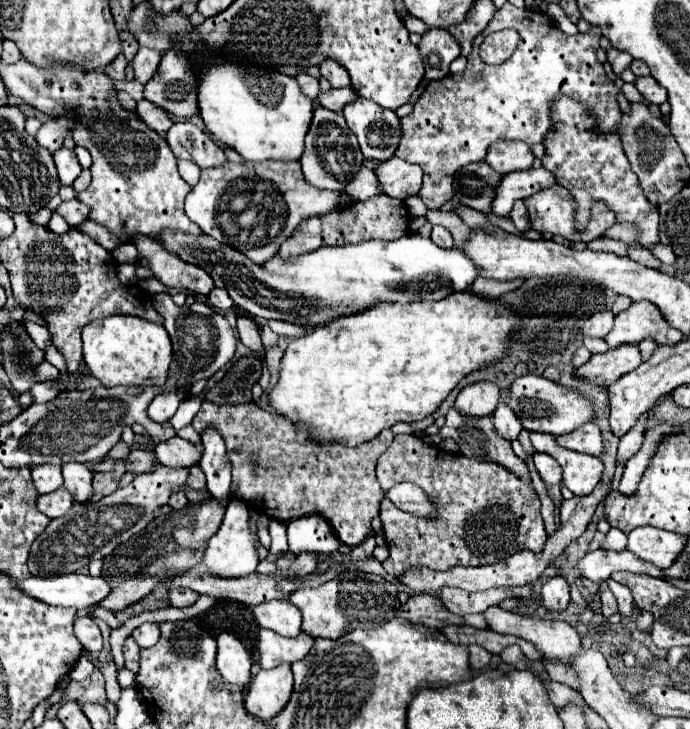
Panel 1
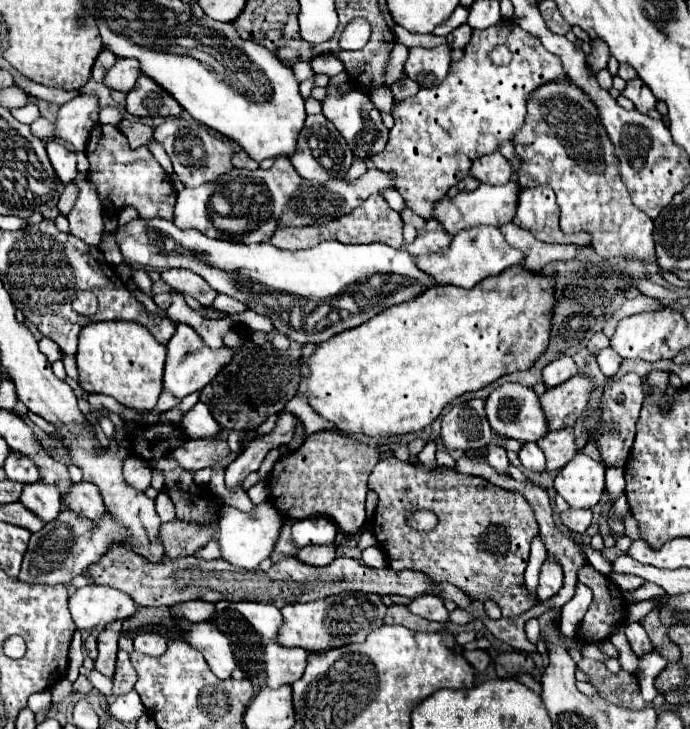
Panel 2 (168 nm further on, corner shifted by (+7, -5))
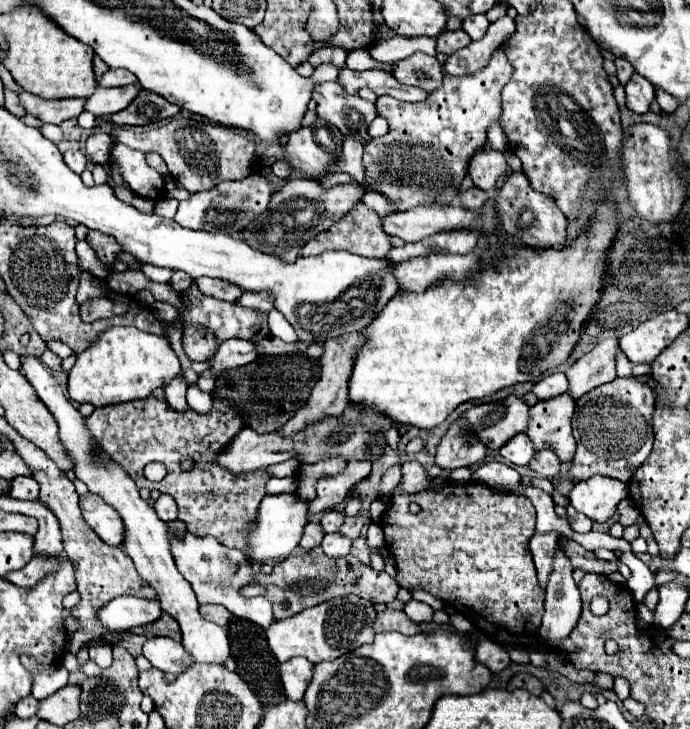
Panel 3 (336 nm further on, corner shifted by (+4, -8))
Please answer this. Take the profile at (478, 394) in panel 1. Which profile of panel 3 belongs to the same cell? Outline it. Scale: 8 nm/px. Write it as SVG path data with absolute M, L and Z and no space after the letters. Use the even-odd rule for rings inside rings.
M463 416L449 426L447 434L437 446L435 462L441 468L469 466L473 462L479 462L489 450L483 440L479 440L479 436L475 436L475 432L471 432L467 426L461 426L461 422Z

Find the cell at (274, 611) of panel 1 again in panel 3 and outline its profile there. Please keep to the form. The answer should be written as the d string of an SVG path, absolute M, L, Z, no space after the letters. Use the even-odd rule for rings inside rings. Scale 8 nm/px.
M169 532L171 538L171 552L175 558L175 564L179 568L179 572L183 574L185 580L189 580L189 584L193 586L199 604L211 602L211 604L221 604L225 606L231 614L235 614L237 618L245 618L251 620L255 624L259 624L261 628L269 628L273 624L273 609L269 600L255 596L255 598L243 598L239 594L239 590L249 584L251 580L251 564L247 562L245 554L241 550L231 550L223 544L219 544L215 538L199 538L193 534L185 534L183 538L175 538L173 532Z

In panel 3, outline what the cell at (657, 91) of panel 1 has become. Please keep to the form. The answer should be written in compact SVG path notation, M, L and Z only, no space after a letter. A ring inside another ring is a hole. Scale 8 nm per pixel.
M633 74L631 80L625 84L625 94L627 94L627 108L637 114L649 112L649 106L655 100L653 84L639 74Z

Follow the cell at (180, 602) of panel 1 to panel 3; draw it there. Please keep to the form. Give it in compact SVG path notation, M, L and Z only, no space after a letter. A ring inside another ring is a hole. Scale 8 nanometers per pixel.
M201 604L201 606L199 606L199 612L201 612L203 618L207 618L207 620L219 624L219 626L225 626L225 624L229 622L229 616L231 616L231 614L227 612L227 608L217 606L217 604Z

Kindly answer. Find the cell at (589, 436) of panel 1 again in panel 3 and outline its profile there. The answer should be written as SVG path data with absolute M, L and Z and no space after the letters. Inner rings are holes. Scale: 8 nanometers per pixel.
M549 448L539 450L535 454L535 460L529 462L529 468L535 470L541 478L553 478L553 476L557 476L559 474L559 466L561 466L559 456L555 456L555 452L551 452Z

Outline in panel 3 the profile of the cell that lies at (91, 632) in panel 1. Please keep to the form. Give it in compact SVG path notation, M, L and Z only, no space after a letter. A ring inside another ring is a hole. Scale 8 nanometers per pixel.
M89 646L89 660L93 660L99 668L111 666L111 646Z

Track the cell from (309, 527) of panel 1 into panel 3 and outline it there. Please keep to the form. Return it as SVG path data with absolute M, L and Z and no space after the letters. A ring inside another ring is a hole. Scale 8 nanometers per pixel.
M327 510L325 514L323 514L323 518L319 520L319 524L321 524L321 528L323 528L323 532L325 534L329 534L329 532L339 532L339 528L341 528L341 524L343 524L343 514L341 512L337 512L337 510Z

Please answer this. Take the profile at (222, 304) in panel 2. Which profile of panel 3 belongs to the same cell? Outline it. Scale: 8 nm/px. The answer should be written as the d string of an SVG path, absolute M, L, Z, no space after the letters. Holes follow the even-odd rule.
M247 292L247 294L243 294L235 304L241 304L243 308L259 310L259 312L269 312L269 310L273 310L273 298L271 298L269 294L253 294L253 292Z

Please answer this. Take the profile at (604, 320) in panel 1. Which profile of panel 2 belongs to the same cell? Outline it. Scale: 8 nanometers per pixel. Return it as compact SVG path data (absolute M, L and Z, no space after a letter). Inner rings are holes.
M594 333L586 347L588 347L588 351L590 351L592 355L596 355L600 349L604 349L604 347L608 347L608 345L610 345L610 341L608 341L608 337L606 337L604 333Z

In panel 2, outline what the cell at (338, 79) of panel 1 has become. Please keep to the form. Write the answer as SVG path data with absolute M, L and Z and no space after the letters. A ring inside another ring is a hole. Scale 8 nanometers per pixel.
M324 53L324 55L314 57L310 61L310 67L312 67L314 73L324 73L328 77L336 77L344 69L344 65L342 65L342 61L338 59L336 53Z

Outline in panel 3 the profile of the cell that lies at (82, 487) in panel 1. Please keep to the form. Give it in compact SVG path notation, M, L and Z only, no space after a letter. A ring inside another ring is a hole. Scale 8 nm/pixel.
M83 494L79 500L85 522L95 530L99 538L103 538L111 546L119 546L123 540L123 522L119 514L97 494Z

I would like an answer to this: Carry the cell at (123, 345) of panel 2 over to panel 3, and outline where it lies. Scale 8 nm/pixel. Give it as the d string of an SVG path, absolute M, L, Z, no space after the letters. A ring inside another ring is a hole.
M117 326L103 330L91 346L77 356L75 366L69 370L69 396L77 402L89 402L93 406L107 406L107 404L119 404L119 402L131 402L131 400L143 400L147 398L155 388L167 386L175 376L179 376L181 364L173 352L173 348L163 340L161 336L143 332L139 328L131 326Z

